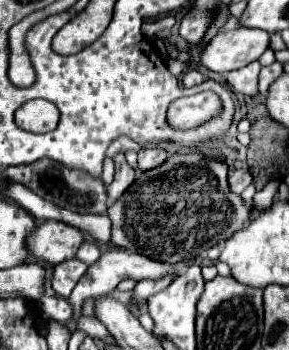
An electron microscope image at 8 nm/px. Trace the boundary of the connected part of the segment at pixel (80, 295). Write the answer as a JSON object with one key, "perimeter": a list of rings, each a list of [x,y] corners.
{"perimeter":[[[108,251],[104,253],[94,265],[88,267],[86,271],[86,277],[82,277],[82,281],[78,281],[78,285],[74,287],[68,303],[72,305],[74,309],[74,317],[64,321],[62,325],[66,325],[66,329],[70,329],[70,333],[76,329],[78,325],[78,319],[82,317],[82,305],[86,299],[90,297],[102,297],[102,295],[108,295],[116,289],[116,285],[124,279],[134,279],[134,281],[142,281],[142,279],[160,279],[160,277],[166,277],[166,275],[172,275],[172,277],[178,277],[178,269],[170,263],[162,263],[162,261],[154,261],[150,257],[144,257],[140,253],[134,253],[134,251]]]}

